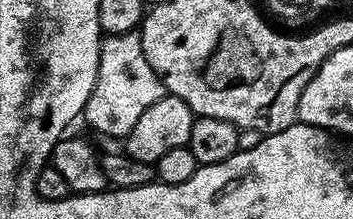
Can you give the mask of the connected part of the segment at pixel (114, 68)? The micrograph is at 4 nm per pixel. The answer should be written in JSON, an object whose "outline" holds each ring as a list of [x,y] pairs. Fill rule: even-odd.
{"outline":[[[131,32],[128,34],[112,34],[102,39],[102,48],[98,51],[98,75],[96,84],[92,88],[92,96],[88,96],[88,104],[82,109],[81,117],[86,118],[86,122],[98,134],[103,134],[106,138],[118,138],[124,140],[128,132],[132,132],[136,120],[140,120],[143,114],[151,104],[156,104],[156,100],[164,97],[164,87],[158,73],[148,64],[144,56],[142,47],[141,33]]]}

